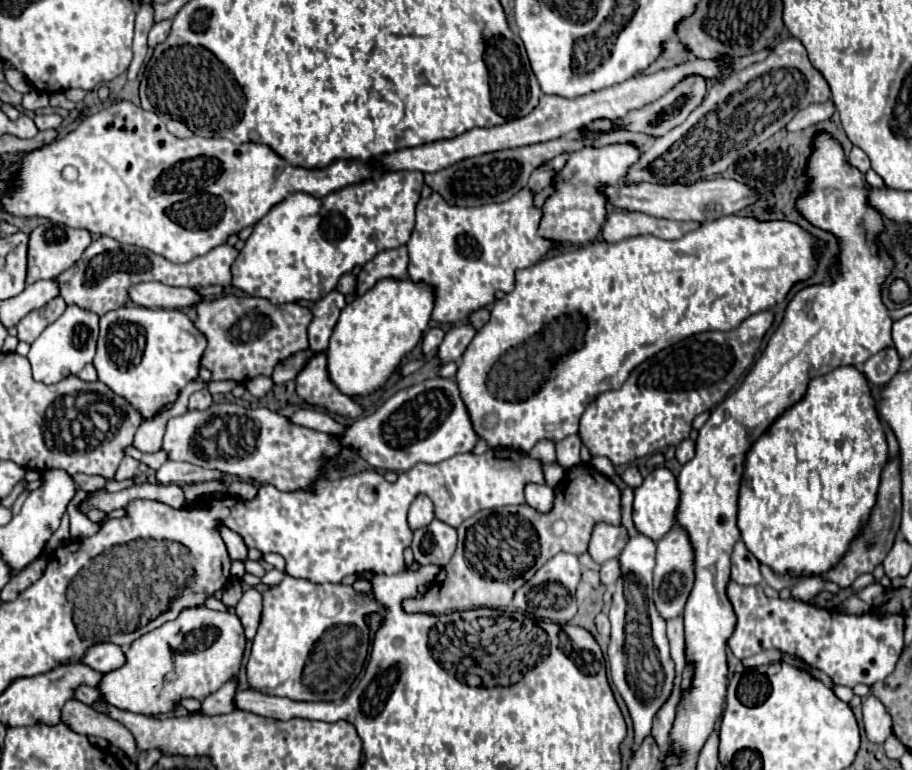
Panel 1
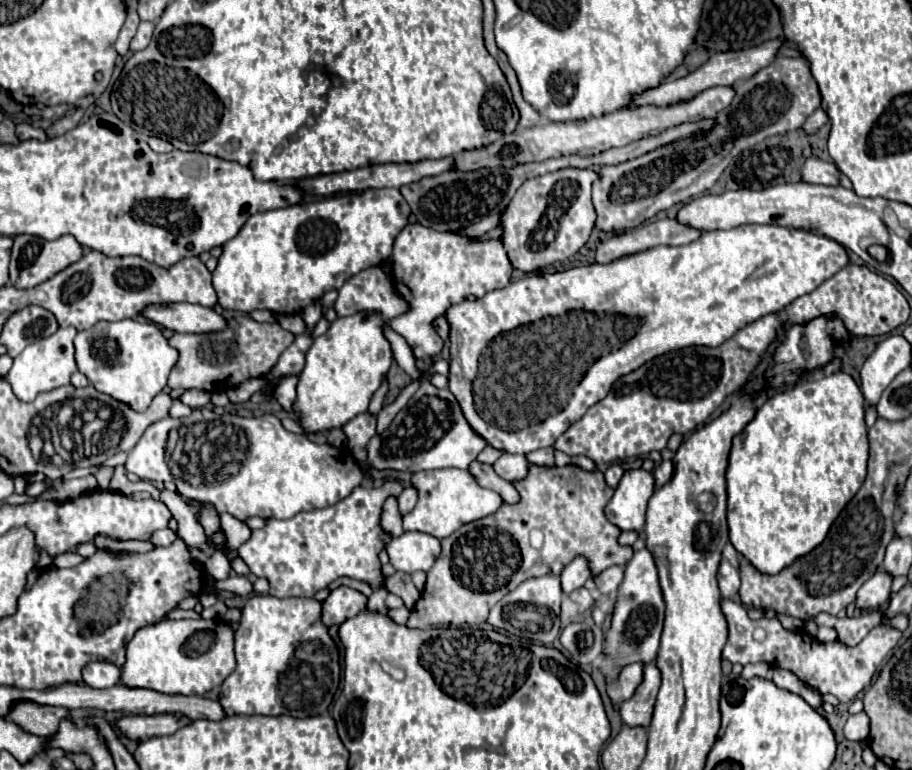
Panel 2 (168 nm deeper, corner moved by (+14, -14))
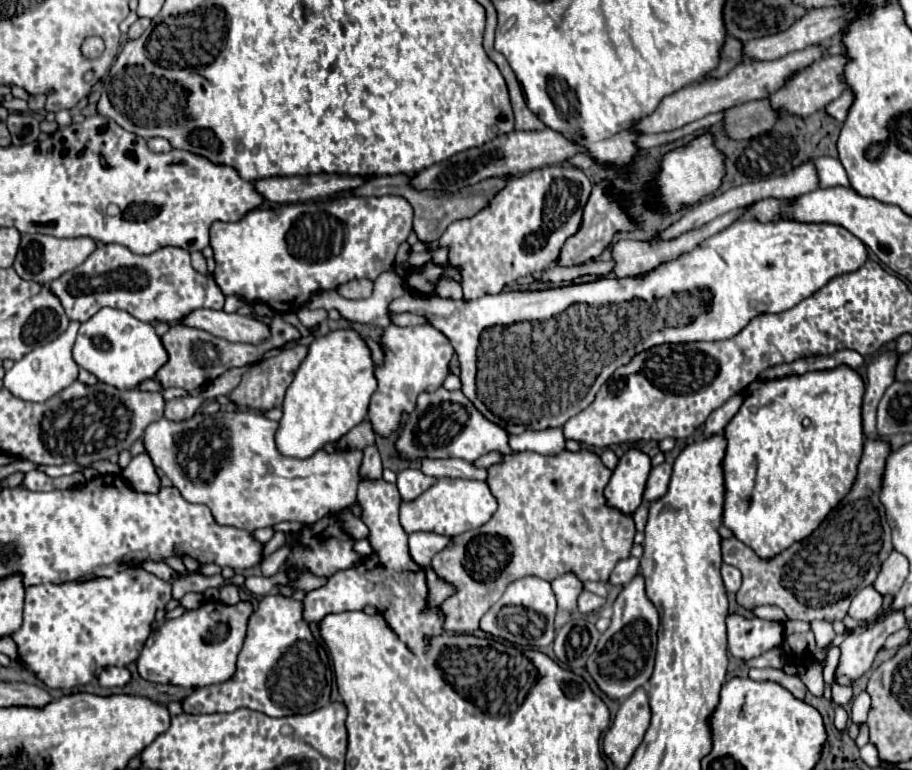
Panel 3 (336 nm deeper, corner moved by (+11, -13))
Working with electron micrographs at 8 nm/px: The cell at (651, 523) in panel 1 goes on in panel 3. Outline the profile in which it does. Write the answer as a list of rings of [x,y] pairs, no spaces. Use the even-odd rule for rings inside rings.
[[[635,448],[627,450],[621,456],[605,488],[607,506],[619,510],[625,516],[635,514],[635,510],[643,504],[643,492],[647,486],[649,472],[651,472],[649,456]]]

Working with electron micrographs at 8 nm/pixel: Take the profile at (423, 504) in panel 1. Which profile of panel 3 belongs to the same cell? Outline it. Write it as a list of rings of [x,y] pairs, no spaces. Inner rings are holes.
[[[407,468],[407,470],[403,470],[403,472],[397,474],[397,488],[399,488],[399,494],[401,494],[403,502],[413,502],[431,484],[435,484],[435,478],[425,476],[417,468]]]

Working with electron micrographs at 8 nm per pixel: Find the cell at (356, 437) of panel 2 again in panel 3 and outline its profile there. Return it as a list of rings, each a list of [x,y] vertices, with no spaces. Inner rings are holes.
[[[365,478],[359,484],[357,502],[363,508],[361,520],[369,526],[369,542],[375,548],[371,556],[367,556],[363,562],[353,566],[351,570],[341,570],[329,578],[329,582],[313,590],[305,596],[305,620],[307,622],[321,622],[327,614],[339,614],[339,612],[351,612],[351,610],[363,610],[367,604],[375,606],[379,614],[387,620],[387,624],[399,634],[399,638],[413,650],[427,648],[423,642],[423,636],[437,636],[443,632],[443,614],[433,608],[429,612],[423,612],[425,598],[427,598],[427,584],[425,584],[425,572],[421,566],[417,566],[407,550],[407,532],[399,524],[399,506],[401,496],[395,484],[387,484],[385,480],[371,480]]]

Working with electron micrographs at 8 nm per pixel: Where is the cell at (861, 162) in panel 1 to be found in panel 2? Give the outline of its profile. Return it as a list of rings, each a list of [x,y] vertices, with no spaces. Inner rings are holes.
[[[810,157],[804,161],[800,169],[800,181],[804,183],[822,183],[822,185],[838,185],[838,167],[834,163],[822,161],[818,157]]]

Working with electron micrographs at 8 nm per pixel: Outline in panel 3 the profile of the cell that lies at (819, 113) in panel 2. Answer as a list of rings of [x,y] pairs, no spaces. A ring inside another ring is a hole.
[[[845,90],[835,102],[829,102],[829,104],[827,104],[825,112],[827,112],[829,116],[833,116],[835,120],[843,122],[845,116],[847,116],[847,110],[849,110],[849,106],[851,106],[851,102],[853,102],[853,94],[851,94],[851,90]]]

